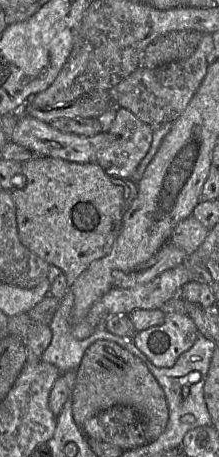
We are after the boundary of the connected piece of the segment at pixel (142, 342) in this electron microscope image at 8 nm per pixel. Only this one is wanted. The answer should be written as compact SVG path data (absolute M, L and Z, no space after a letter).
M166 311L164 323L137 332L133 343L160 368L171 368L199 335L194 321L185 313Z

